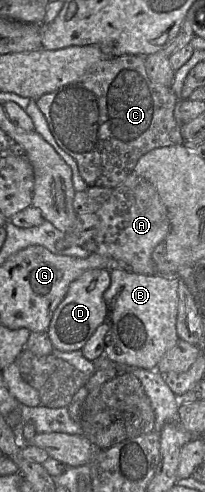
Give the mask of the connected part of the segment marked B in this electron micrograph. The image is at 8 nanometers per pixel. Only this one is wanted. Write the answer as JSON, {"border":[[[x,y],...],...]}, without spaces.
{"border":[[[123,268],[110,271],[111,283],[104,292],[106,304],[105,321],[112,330],[110,342],[105,346],[103,355],[121,366],[154,370],[163,355],[175,346],[179,337],[176,331],[177,311],[179,305],[179,277],[164,278],[158,275],[142,275]]]}

